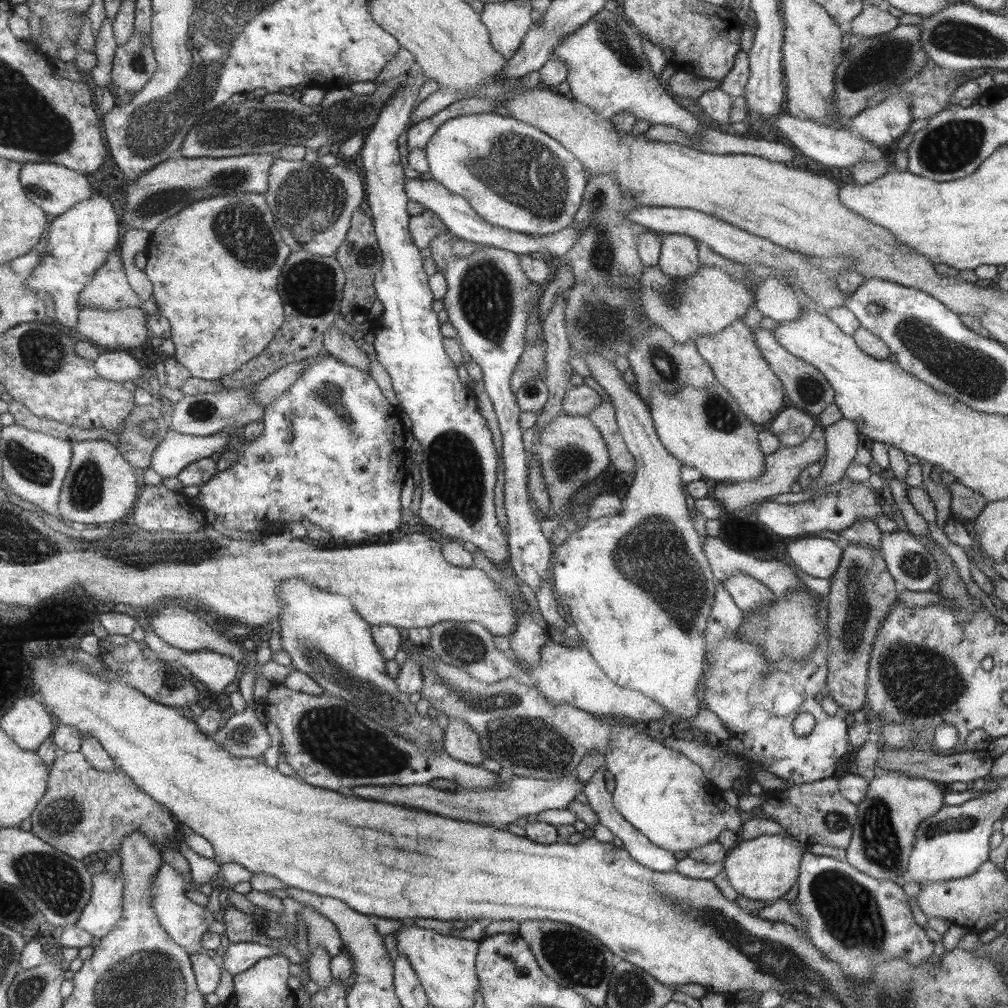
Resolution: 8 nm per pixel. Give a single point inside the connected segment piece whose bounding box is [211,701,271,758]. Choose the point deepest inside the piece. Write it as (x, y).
(244, 735)

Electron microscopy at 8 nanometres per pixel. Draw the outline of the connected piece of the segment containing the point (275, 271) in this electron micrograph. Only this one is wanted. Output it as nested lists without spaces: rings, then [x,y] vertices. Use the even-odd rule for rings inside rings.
[[[256,192],[239,193],[236,197],[217,195],[198,200],[174,217],[161,222],[152,232],[144,271],[154,284],[153,297],[158,310],[171,324],[171,339],[176,350],[173,357],[191,370],[193,377],[221,381],[267,349],[268,343],[284,323],[284,304],[276,291],[276,284],[280,268],[290,252],[280,237],[279,227],[265,195]],[[163,284],[173,284],[173,290],[181,290],[181,294],[187,294],[187,298],[159,298],[159,286]]]

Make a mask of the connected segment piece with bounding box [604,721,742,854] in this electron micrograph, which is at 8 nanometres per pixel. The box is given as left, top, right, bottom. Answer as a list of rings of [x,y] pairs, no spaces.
[[[609,721],[609,726],[610,729],[612,730],[612,732],[610,732],[610,744],[608,744],[608,750],[606,750],[606,753],[604,754],[604,768],[606,771],[608,771],[613,777],[614,777],[614,790],[613,793],[611,794],[611,804],[613,804],[613,808],[615,808],[615,810],[617,810],[617,812],[619,812],[619,814],[624,818],[624,820],[632,827],[635,828],[635,830],[637,830],[639,833],[643,834],[643,836],[645,836],[645,838],[647,838],[649,840],[649,842],[651,842],[651,844],[662,848],[663,850],[668,850],[669,852],[686,852],[687,854],[690,852],[690,850],[693,850],[695,848],[700,848],[703,847],[705,845],[709,845],[709,843],[716,841],[717,837],[719,837],[719,834],[721,834],[721,831],[731,831],[733,833],[736,833],[737,828],[739,828],[739,824],[741,823],[741,820],[739,820],[739,816],[737,816],[737,812],[735,812],[735,810],[733,810],[733,808],[731,808],[731,806],[727,806],[727,802],[723,802],[723,798],[719,798],[719,794],[717,794],[717,792],[715,792],[715,790],[713,790],[713,786],[711,786],[711,784],[709,784],[709,782],[707,782],[708,778],[707,776],[704,775],[704,772],[702,772],[699,768],[699,766],[697,766],[697,763],[693,763],[691,760],[685,758],[685,755],[681,754],[680,751],[677,750],[673,750],[671,748],[667,748],[664,744],[661,744],[658,740],[656,740],[655,738],[651,738],[647,731],[637,731],[637,729],[635,729],[635,727],[631,727],[631,725],[629,725],[629,727],[627,727],[627,725],[617,725],[615,723],[613,723],[613,726],[610,725],[610,723],[612,724],[612,721]]]

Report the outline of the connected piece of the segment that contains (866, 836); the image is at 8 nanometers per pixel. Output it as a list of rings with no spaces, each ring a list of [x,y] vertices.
[[[876,771],[868,782],[865,799],[856,805],[856,822],[852,828],[852,840],[846,849],[845,862],[879,881],[895,883],[895,878],[906,877],[914,846],[913,835],[919,823],[927,821],[943,808],[944,793],[943,787],[935,781]]]

